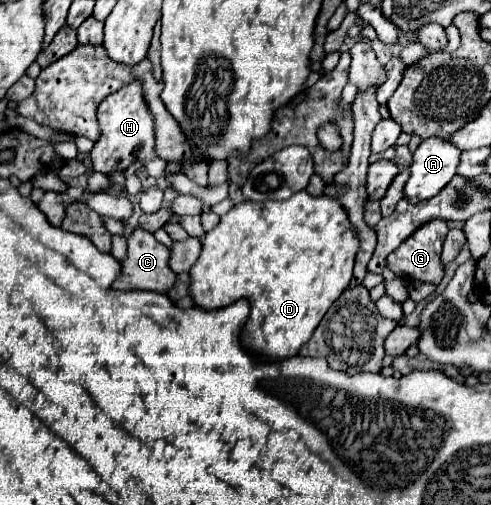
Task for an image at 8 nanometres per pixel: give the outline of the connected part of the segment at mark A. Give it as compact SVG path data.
M431 137L423 139L409 165L409 179L403 187L403 197L409 203L421 203L435 197L443 185L453 179L461 151L449 141Z

